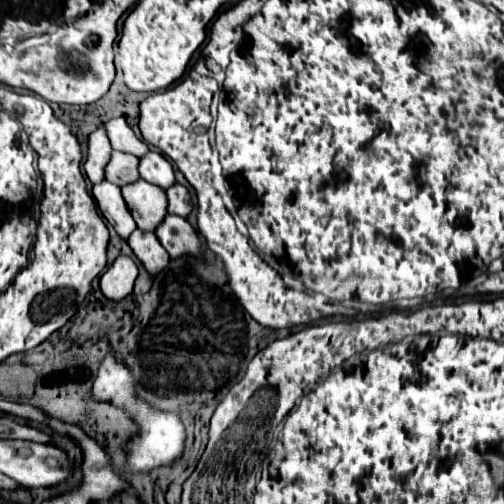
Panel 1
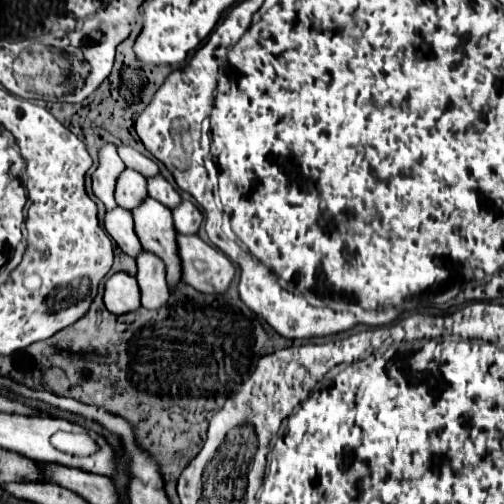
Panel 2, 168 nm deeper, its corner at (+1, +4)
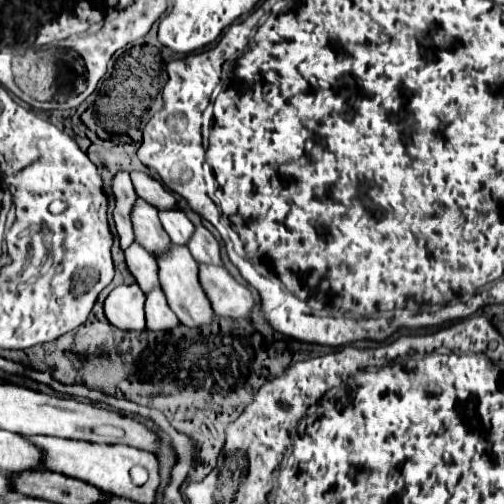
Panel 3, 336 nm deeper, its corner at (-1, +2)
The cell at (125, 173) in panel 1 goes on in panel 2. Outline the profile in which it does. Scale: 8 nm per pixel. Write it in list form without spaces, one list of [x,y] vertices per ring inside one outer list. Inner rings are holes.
[[[125,169],[121,177],[117,177],[117,187],[115,187],[115,201],[117,205],[125,209],[135,209],[135,205],[141,203],[141,199],[147,197],[147,185],[145,177],[133,169]]]

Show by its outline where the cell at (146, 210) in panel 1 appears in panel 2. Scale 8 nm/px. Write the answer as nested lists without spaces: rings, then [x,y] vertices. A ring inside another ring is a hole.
[[[147,197],[143,205],[133,209],[135,233],[143,249],[159,255],[167,265],[167,283],[175,285],[181,279],[181,263],[177,259],[175,227],[171,219],[171,209],[165,209],[157,199]]]

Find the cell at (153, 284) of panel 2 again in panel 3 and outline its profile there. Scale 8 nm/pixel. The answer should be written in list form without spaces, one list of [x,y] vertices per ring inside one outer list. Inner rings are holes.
[[[161,289],[147,293],[145,315],[147,315],[147,329],[149,331],[173,331],[175,327],[181,325],[177,315],[169,309],[167,299]]]

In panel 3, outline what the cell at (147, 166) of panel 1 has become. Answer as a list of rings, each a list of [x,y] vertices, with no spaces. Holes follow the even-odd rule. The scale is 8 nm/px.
[[[181,209],[163,211],[163,213],[159,213],[159,219],[163,223],[163,229],[171,237],[171,243],[187,245],[187,239],[191,239],[191,235],[195,233],[193,223],[185,217],[185,213]]]

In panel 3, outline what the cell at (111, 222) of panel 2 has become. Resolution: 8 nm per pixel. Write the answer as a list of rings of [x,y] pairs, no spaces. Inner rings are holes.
[[[133,243],[127,251],[125,251],[125,259],[127,259],[127,267],[131,271],[131,275],[135,277],[137,285],[141,287],[143,293],[151,291],[151,287],[159,287],[159,267],[155,263],[155,259],[139,245]]]

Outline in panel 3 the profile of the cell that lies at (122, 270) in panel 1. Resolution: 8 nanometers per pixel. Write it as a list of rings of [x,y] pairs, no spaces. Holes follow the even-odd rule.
[[[137,285],[115,287],[105,299],[105,317],[121,331],[145,329],[145,295]]]

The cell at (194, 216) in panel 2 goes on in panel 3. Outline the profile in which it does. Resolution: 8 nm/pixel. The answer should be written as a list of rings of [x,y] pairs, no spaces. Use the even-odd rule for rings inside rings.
[[[203,225],[195,227],[195,235],[191,237],[187,247],[197,263],[211,263],[219,267],[223,265],[221,255],[219,255],[219,243]]]

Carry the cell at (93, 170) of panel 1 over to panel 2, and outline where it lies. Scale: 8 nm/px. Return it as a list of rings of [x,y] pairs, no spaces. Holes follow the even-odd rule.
[[[105,143],[99,149],[99,165],[93,173],[93,193],[97,199],[101,199],[105,203],[107,209],[113,209],[117,203],[113,199],[113,191],[115,191],[115,181],[117,175],[125,169],[125,163],[121,161],[121,157],[115,151],[113,143]]]

